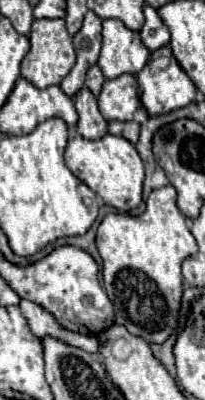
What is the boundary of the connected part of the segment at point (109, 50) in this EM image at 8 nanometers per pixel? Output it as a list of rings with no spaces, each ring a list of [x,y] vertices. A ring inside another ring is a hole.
[[[103,19],[103,45],[97,63],[107,79],[141,71],[149,55],[151,51],[141,43],[137,31],[127,29],[119,19]]]

